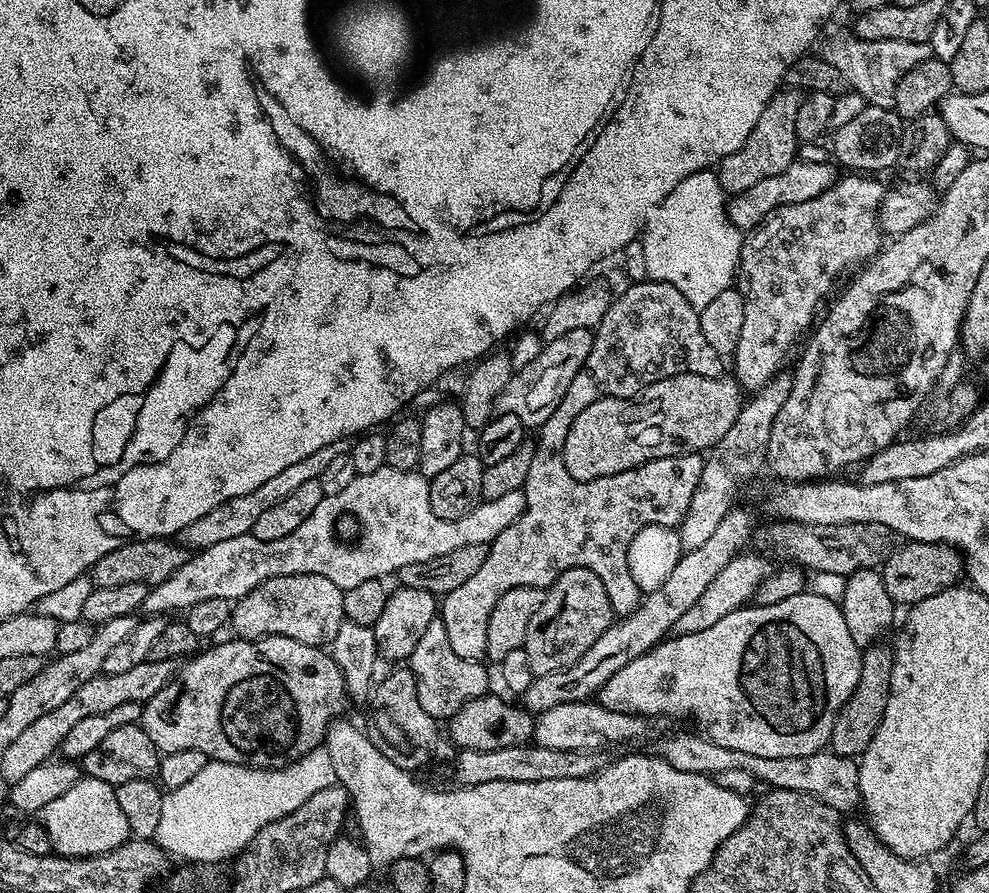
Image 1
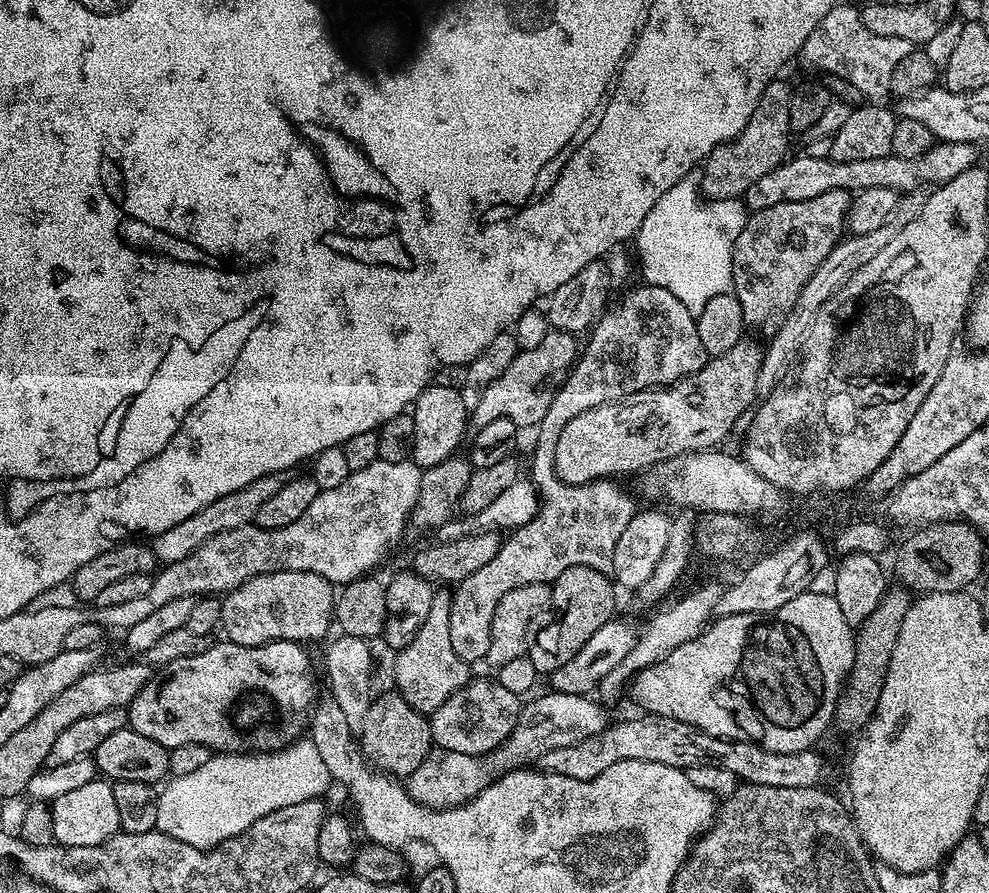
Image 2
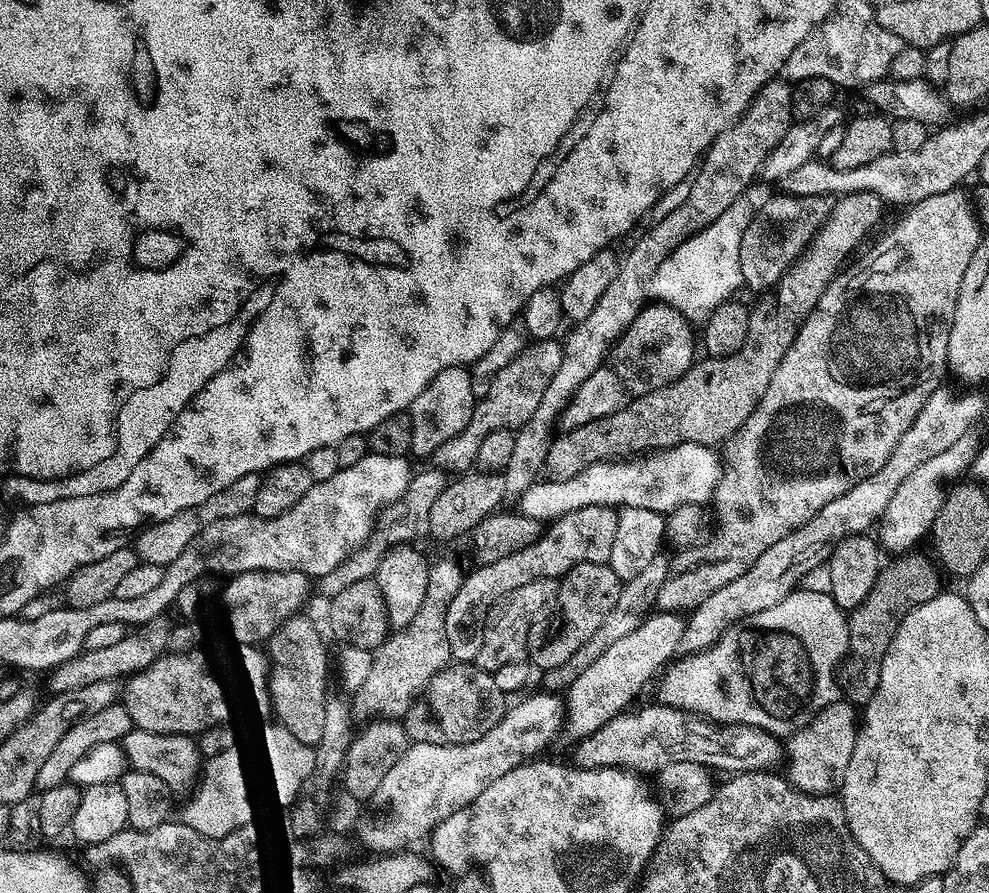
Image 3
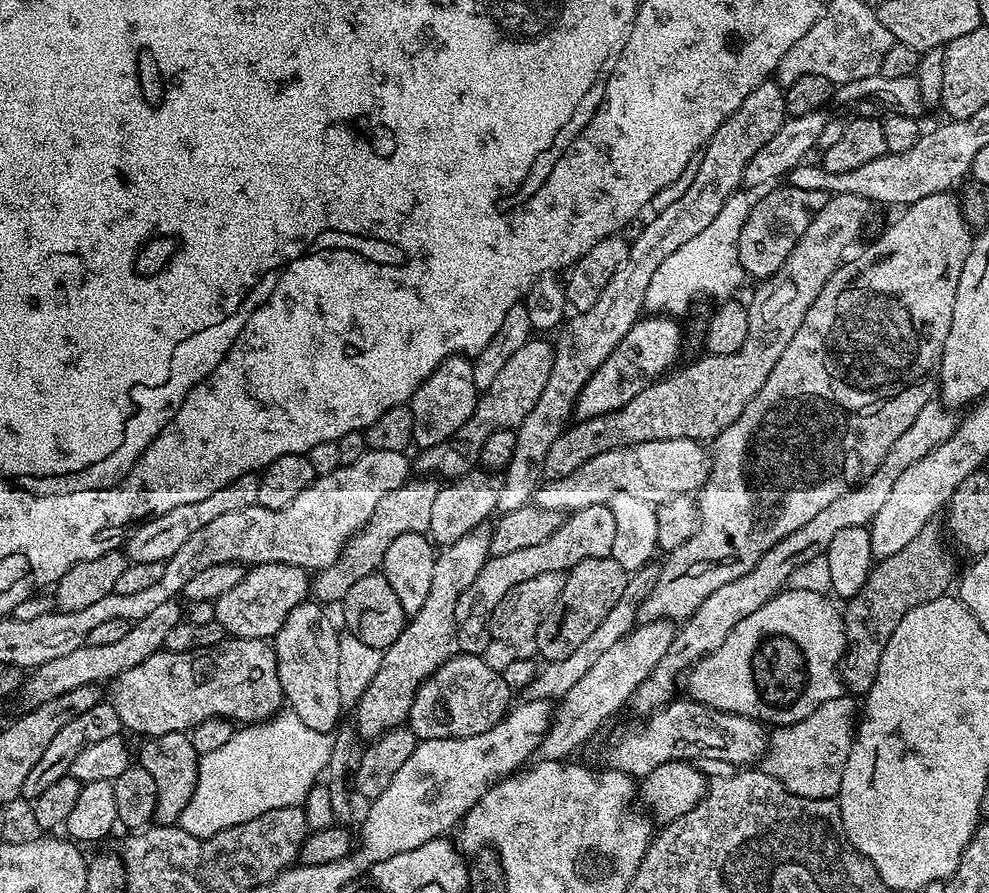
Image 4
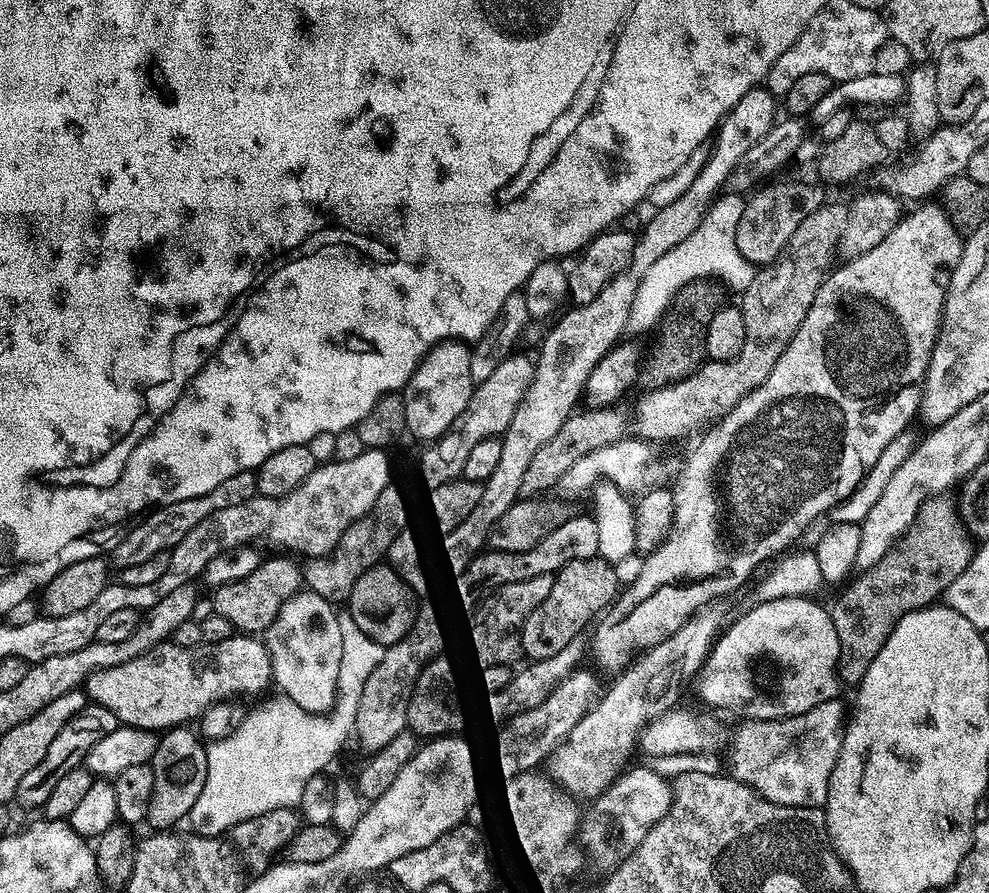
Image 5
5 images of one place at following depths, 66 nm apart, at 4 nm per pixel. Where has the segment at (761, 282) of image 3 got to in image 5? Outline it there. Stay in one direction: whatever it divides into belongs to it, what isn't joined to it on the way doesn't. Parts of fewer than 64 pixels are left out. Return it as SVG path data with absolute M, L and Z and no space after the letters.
M784 180L781 184L765 183L757 187L744 201L742 222L738 222L736 241L738 250L753 266L767 266L787 248L794 230L814 210L818 210L826 202L821 185L803 184L800 180Z

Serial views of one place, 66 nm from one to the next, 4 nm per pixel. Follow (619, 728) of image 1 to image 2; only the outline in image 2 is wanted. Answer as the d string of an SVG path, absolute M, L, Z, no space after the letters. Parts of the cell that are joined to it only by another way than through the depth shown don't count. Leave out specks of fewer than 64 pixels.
M551 690L545 692L545 696L540 696L537 700L529 699L521 707L516 729L492 752L487 752L484 756L471 756L443 750L429 751L420 765L407 773L408 793L427 807L453 808L455 804L473 800L487 784L505 772L531 765L539 761L542 754L558 750L558 746L574 746L574 742L582 742L582 738L590 738L590 734L598 734L608 727L610 717L599 708L601 705L595 699L592 701L588 696L562 694Z

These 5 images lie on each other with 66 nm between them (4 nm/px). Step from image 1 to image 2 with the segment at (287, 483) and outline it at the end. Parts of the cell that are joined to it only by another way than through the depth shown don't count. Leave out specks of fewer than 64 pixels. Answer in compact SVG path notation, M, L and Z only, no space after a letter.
M280 474L258 478L250 482L250 486L242 486L242 490L234 490L234 494L226 494L226 498L218 498L210 502L210 506L198 510L198 514L190 514L186 522L178 522L178 526L170 526L170 530L162 530L150 540L150 547L157 561L164 566L182 562L182 558L194 554L194 550L198 550L202 542L214 538L214 534L222 534L222 530L234 530L238 526L253 523L260 507L274 494L278 494L284 481L285 477Z

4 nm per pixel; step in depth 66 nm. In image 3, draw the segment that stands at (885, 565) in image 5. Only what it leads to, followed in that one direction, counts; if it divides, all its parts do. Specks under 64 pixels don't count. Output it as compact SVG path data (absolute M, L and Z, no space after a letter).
M916 554L901 555L893 559L896 561L889 568L888 565L881 567L870 594L866 596L866 602L848 616L848 654L838 669L838 688L843 699L853 706L863 706L870 698L874 698L874 690L878 690L878 678L882 674L882 658L890 650L890 642L894 642L894 634L902 618L906 618L906 614L910 614L910 610L914 610L922 602L930 602L930 598L939 596L942 591L942 585L931 568L912 555Z

